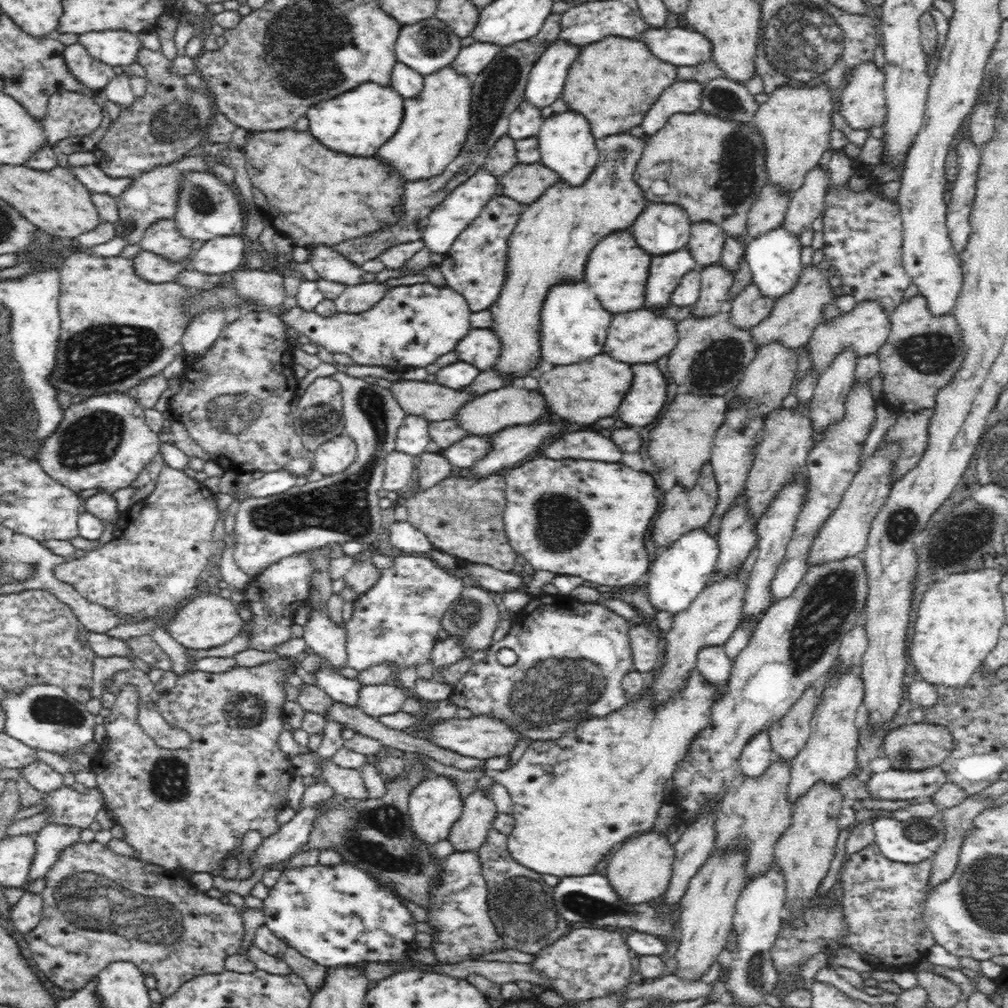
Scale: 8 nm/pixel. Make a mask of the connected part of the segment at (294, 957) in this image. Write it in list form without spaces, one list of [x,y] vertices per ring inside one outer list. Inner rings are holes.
[[[284,946],[281,957],[290,965],[292,972],[302,978],[312,994],[323,985],[328,967],[320,966],[312,961],[312,959],[304,957],[295,948]]]

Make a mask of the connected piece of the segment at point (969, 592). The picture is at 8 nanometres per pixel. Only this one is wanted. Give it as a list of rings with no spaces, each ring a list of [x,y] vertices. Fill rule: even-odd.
[[[978,568],[958,574],[938,576],[934,584],[924,593],[924,598],[918,608],[914,638],[910,646],[910,660],[914,662],[920,676],[929,684],[946,685],[960,689],[968,680],[982,668],[983,660],[997,645],[1000,627],[1005,625],[1005,604],[1003,592],[1000,590],[1000,581],[1004,572],[999,568]]]

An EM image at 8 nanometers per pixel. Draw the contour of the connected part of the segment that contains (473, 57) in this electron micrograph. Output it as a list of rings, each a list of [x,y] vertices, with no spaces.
[[[474,42],[466,48],[461,48],[458,56],[453,60],[453,67],[466,76],[480,74],[492,61],[493,58],[502,52],[502,47]]]

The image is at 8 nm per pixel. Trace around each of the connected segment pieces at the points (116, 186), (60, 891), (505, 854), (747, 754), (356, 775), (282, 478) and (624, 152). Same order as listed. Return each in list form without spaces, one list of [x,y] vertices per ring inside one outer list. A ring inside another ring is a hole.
[[[96,164],[71,167],[71,171],[92,193],[108,194],[114,198],[120,196],[133,182],[131,178],[112,178]]]
[[[96,840],[90,842],[72,842],[70,846],[64,846],[64,850],[60,848],[60,854],[56,858],[57,862],[50,867],[48,873],[43,879],[46,880],[46,887],[41,894],[43,901],[43,914],[34,930],[24,935],[24,940],[28,943],[28,948],[34,958],[34,962],[45,976],[56,986],[63,990],[71,990],[76,992],[81,987],[86,986],[88,982],[97,976],[99,972],[110,963],[117,960],[134,963],[139,967],[144,976],[152,976],[156,981],[156,989],[162,995],[162,998],[170,998],[180,986],[188,979],[203,974],[223,973],[225,970],[226,957],[236,954],[236,951],[242,944],[245,931],[240,916],[240,912],[236,906],[232,904],[222,904],[216,898],[210,898],[206,893],[201,892],[194,884],[190,882],[187,876],[180,876],[178,872],[172,870],[164,870],[164,867],[150,865],[143,861],[134,861],[128,856],[118,855],[114,853],[108,845],[100,843]]]
[[[490,829],[485,841],[475,850],[482,862],[482,875],[488,888],[489,917],[495,926],[497,934],[504,938],[507,949],[516,949],[528,954],[536,954],[544,950],[545,946],[550,946],[558,942],[570,931],[570,924],[560,916],[556,903],[554,903],[553,887],[546,885],[544,875],[536,873],[528,868],[518,865],[509,854],[507,847],[507,835],[496,829]]]
[[[760,734],[760,738],[756,738],[748,750],[744,750],[744,758],[739,758],[741,772],[745,776],[759,778],[775,758],[769,734]]]
[[[331,759],[318,764],[320,779],[330,785],[337,796],[349,801],[357,801],[368,796],[359,769],[342,768]]]
[[[281,469],[275,472],[264,473],[264,476],[254,479],[248,483],[240,491],[246,496],[254,498],[264,498],[274,494],[282,494],[289,488],[296,486],[298,474],[292,474],[290,471]]]
[[[614,134],[612,138],[604,138],[604,142],[596,142],[600,148],[598,162],[584,185],[572,187],[558,181],[549,187],[534,202],[525,205],[519,221],[509,236],[507,248],[507,275],[504,286],[496,304],[489,308],[494,319],[491,328],[499,337],[502,354],[496,358],[495,370],[512,376],[528,376],[540,364],[540,308],[544,296],[550,286],[560,284],[564,280],[582,280],[584,264],[588,260],[590,250],[608,234],[616,230],[626,230],[645,209],[646,198],[634,178],[637,162],[644,150],[644,140],[632,134]]]

